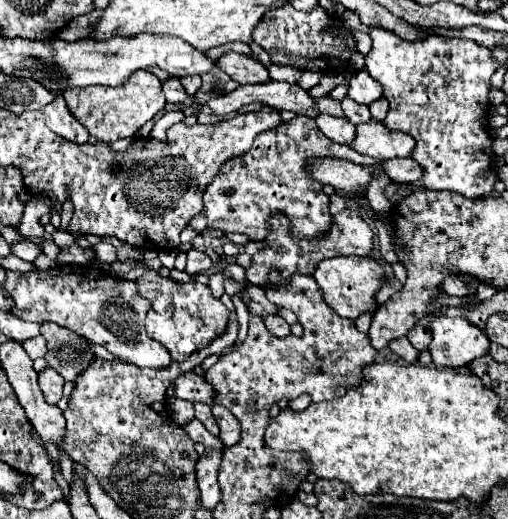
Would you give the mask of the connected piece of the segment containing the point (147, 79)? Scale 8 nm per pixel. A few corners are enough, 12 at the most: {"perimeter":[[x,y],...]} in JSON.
{"perimeter":[[146,70],[124,84],[66,88],[90,136],[134,138],[166,104]]}

